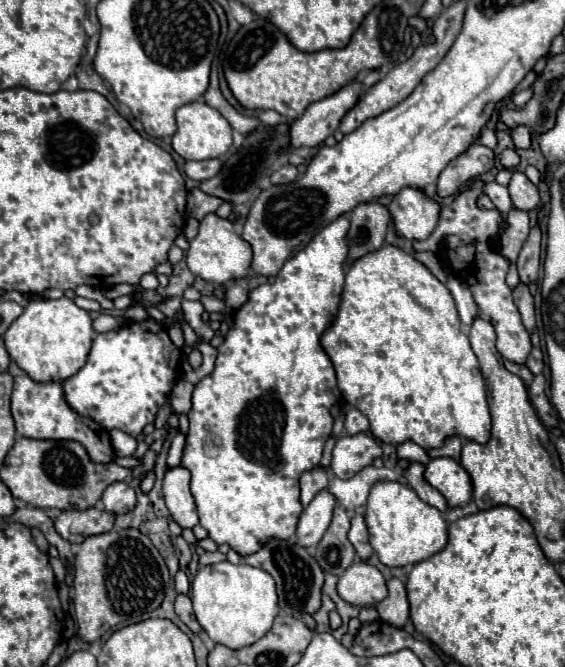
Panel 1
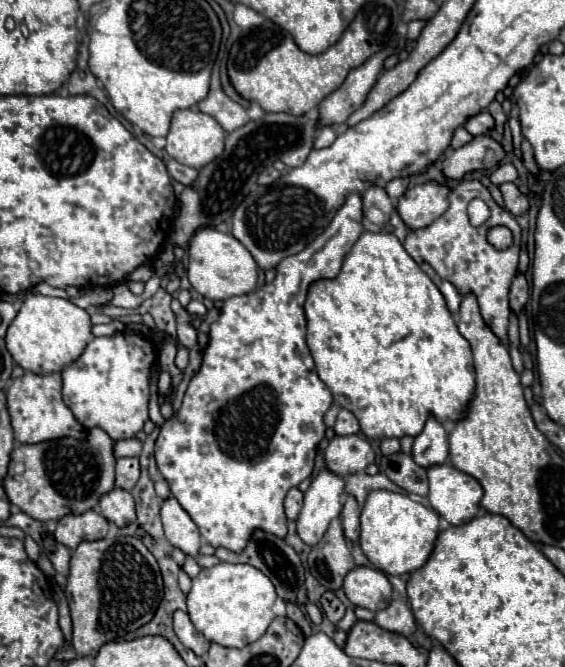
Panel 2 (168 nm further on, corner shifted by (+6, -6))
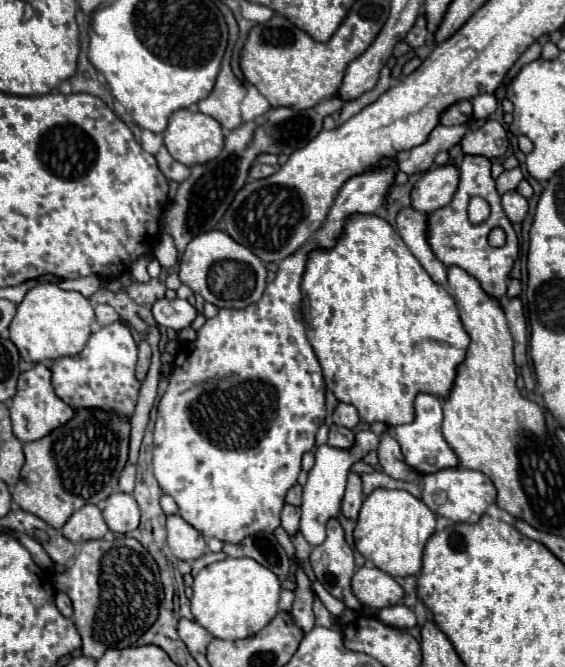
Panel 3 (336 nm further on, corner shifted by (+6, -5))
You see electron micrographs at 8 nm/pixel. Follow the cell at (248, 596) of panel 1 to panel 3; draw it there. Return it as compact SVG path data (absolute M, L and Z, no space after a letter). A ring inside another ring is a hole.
M226 558L202 568L194 578L192 590L192 616L214 638L250 638L278 614L280 582L276 574L272 574L252 558Z

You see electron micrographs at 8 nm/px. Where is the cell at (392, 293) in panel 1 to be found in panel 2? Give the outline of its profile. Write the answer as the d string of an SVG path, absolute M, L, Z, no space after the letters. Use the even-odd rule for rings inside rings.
M364 231L358 237L358 241L354 243L354 247L350 249L350 253L344 257L340 273L334 279L318 279L310 285L308 297L306 297L306 303L304 303L304 311L306 311L306 321L308 321L306 343L312 351L318 377L330 389L334 401L340 407L348 409L356 415L356 419L360 421L360 429L366 437L376 437L376 439L384 439L384 437L400 439L404 435L416 437L422 431L428 415L434 415L438 421L446 421L446 419L454 421L454 419L460 419L464 415L464 411L466 411L466 407L468 407L468 403L474 395L474 363L472 363L470 343L466 343L466 339L462 339L460 331L456 329L452 313L448 311L446 301L442 299L442 293L438 291L438 287L420 269L420 265L406 253L406 249L402 247L402 243L396 239L394 233Z

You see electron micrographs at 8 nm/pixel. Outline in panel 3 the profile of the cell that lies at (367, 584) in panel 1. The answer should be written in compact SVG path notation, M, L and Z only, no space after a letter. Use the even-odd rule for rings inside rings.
M364 566L356 570L352 576L352 592L364 606L372 610L394 606L404 594L400 584L376 566Z

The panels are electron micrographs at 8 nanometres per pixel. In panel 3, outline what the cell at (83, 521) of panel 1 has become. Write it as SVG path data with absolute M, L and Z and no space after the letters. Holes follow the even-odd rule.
M88 504L76 510L70 516L70 520L62 526L62 534L74 544L94 540L94 538L104 538L106 532L108 532L108 526L102 518L102 512L94 504Z

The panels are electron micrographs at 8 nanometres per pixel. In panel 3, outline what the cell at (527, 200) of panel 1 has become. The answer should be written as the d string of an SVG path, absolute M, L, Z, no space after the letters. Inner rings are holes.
M516 190L506 192L502 196L502 208L504 208L506 216L510 218L510 222L522 222L528 212L528 200L524 196L520 196Z

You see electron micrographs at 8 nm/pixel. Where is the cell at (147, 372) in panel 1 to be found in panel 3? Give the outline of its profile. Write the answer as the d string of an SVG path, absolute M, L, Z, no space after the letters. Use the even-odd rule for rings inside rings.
M114 322L94 332L80 354L54 360L52 386L56 394L74 410L98 408L104 412L116 412L122 420L130 420L140 392L140 382L134 376L136 360L138 344L132 332L120 322Z

